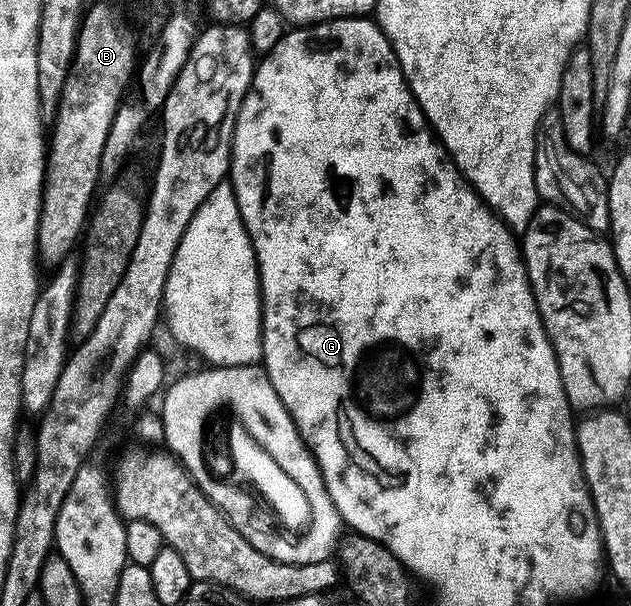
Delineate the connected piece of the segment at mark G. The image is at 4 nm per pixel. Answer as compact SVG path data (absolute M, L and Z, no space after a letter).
M372 17L336 18L330 22L318 22L315 26L290 29L279 40L279 44L275 44L275 48L271 48L268 54L256 63L253 83L249 85L243 104L239 108L237 127L233 130L231 188L237 197L245 230L253 241L253 253L257 256L263 315L263 374L269 379L270 386L275 388L279 400L283 400L287 412L293 418L293 423L297 425L297 431L305 441L305 447L317 462L317 469L325 481L329 499L340 514L342 523L350 531L383 543L401 561L406 571L414 575L417 573L426 583L433 578L445 578L445 582L453 582L453 578L469 578L469 586L473 586L473 578L529 578L529 582L537 582L537 578L585 578L592 583L596 579L597 561L602 561L603 558L601 527L597 525L593 500L589 496L589 489L581 472L575 422L574 419L569 419L571 413L569 398L561 383L553 345L545 335L545 325L541 322L537 298L533 294L533 287L529 284L529 275L525 272L518 239L516 242L513 239L516 237L509 228L478 198L476 191L462 178L461 171L435 137L425 113L421 111L421 105L413 99L393 46Z

